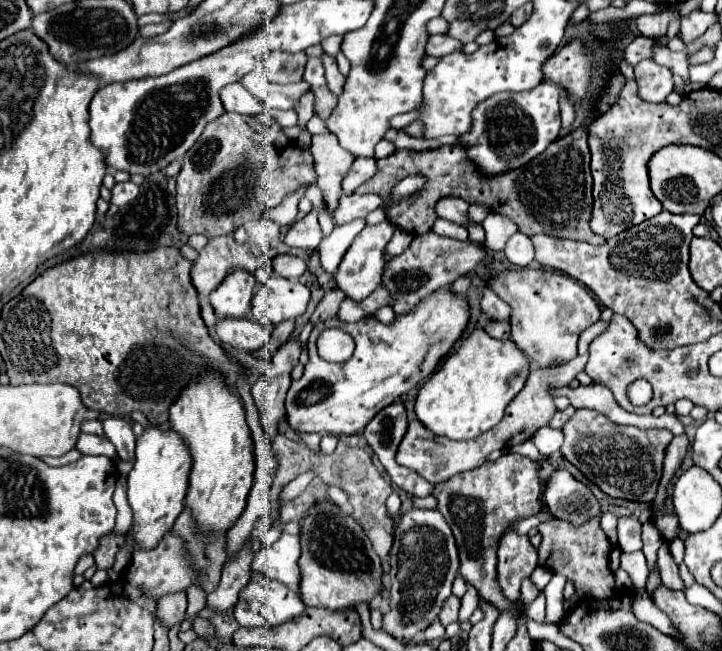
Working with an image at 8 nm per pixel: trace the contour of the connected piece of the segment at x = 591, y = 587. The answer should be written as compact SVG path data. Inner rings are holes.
M552 516L550 520L538 524L538 530L542 534L542 544L538 550L538 564L544 564L556 574L566 576L576 586L576 598L568 602L570 606L578 604L584 598L610 598L610 594L614 594L616 582L614 582L614 574L608 568L608 554L612 546L604 530L600 528L598 518L576 528Z

